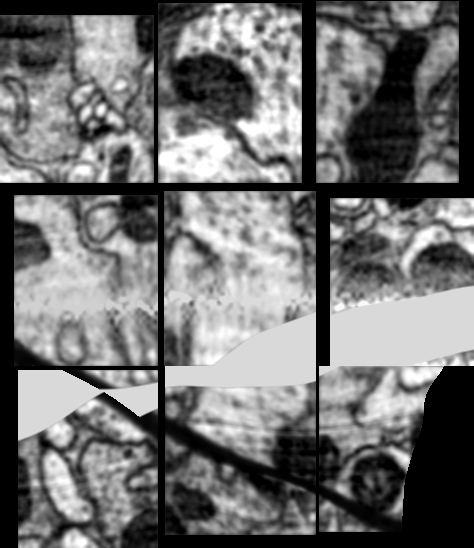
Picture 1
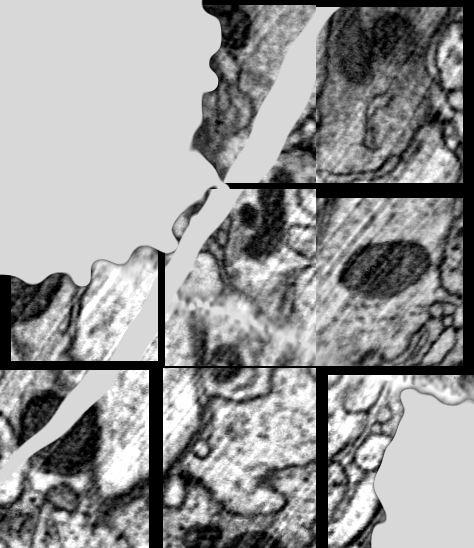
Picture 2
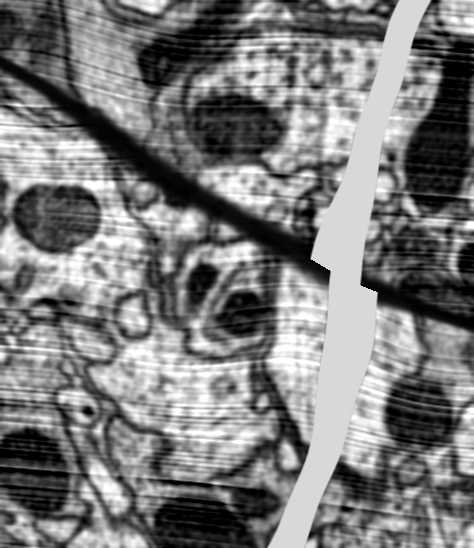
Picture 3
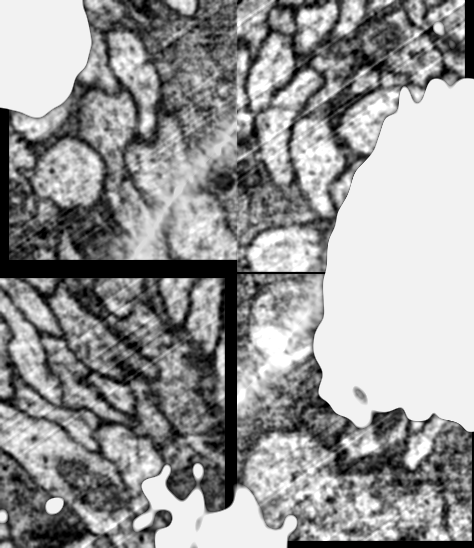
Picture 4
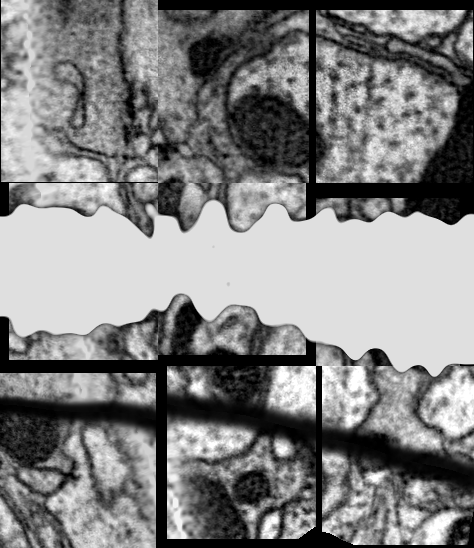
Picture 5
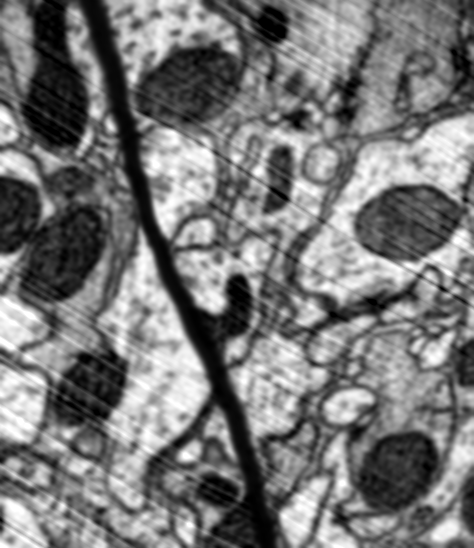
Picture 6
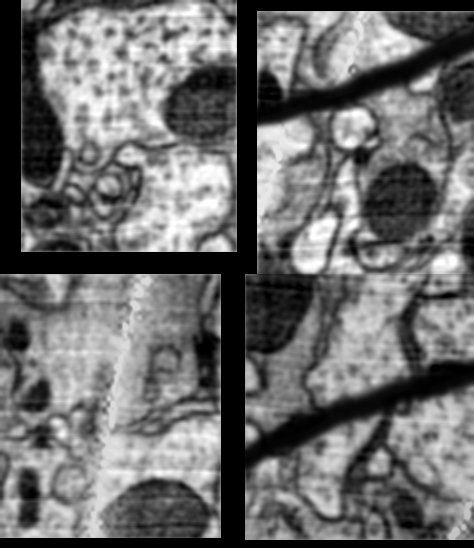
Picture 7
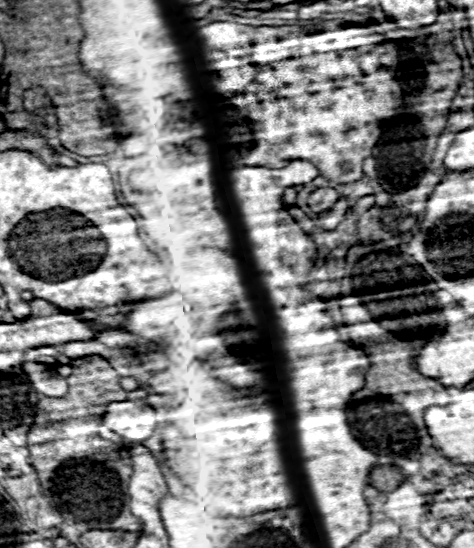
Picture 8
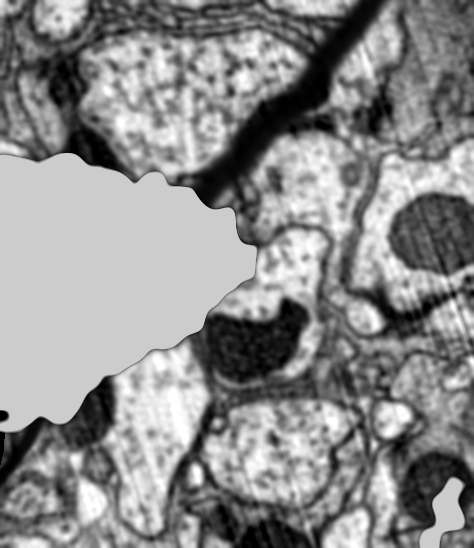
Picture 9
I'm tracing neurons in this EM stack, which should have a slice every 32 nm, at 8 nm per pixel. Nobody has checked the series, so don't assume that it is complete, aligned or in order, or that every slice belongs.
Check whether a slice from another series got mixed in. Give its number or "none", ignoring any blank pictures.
4

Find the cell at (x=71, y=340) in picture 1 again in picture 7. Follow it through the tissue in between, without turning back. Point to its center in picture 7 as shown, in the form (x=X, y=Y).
(x=29, y=515)

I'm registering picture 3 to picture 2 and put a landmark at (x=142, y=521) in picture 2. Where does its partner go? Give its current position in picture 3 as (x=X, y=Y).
(x=330, y=492)

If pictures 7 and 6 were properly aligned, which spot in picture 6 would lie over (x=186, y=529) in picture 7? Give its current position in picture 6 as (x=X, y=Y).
(x=437, y=229)

